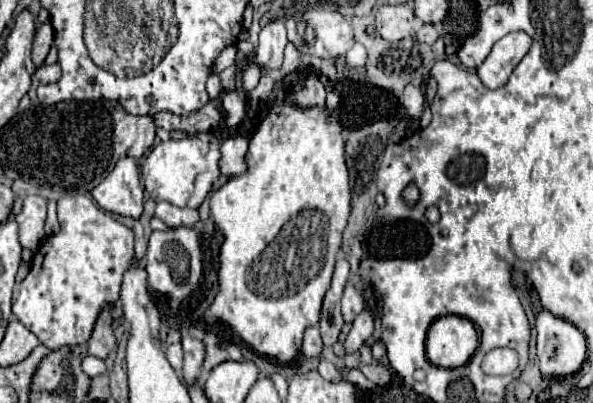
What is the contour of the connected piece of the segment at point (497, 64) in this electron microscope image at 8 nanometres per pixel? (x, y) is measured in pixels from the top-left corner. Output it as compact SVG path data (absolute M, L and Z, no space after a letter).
M523 31L507 33L503 39L499 39L493 45L487 59L477 67L477 75L483 81L483 85L489 89L499 89L501 85L505 85L511 71L529 51L531 43L533 39Z

